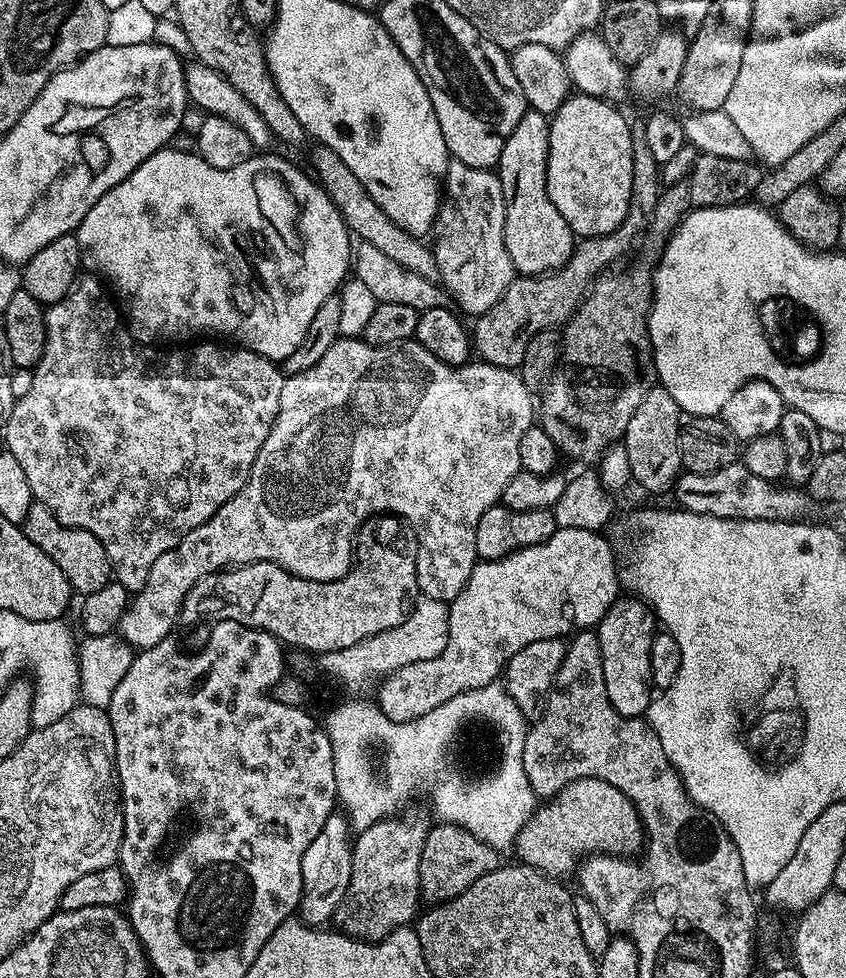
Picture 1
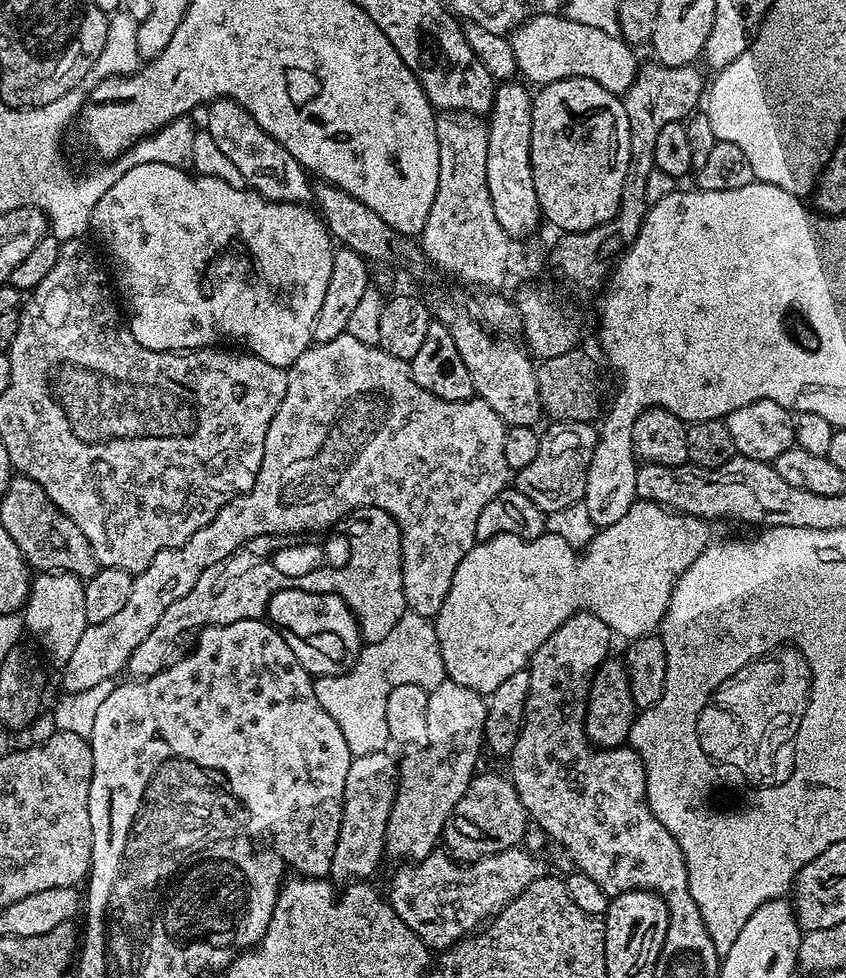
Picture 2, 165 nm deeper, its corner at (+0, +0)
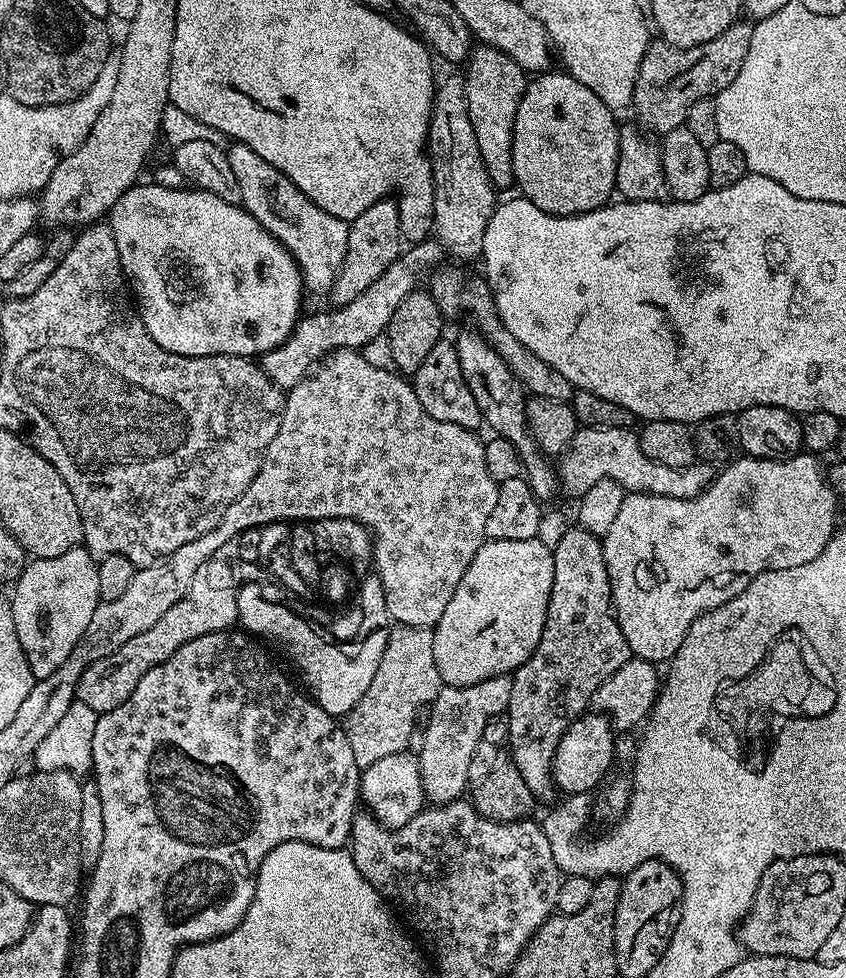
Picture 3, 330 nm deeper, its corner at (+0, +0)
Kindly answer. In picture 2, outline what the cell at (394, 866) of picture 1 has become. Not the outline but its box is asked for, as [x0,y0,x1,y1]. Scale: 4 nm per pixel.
[384,678,488,862]

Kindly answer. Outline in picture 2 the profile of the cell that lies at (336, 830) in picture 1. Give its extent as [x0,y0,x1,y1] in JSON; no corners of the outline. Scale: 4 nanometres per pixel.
[331,751,398,882]

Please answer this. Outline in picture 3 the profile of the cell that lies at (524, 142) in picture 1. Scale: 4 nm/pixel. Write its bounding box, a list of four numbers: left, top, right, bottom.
[464,46,526,189]

